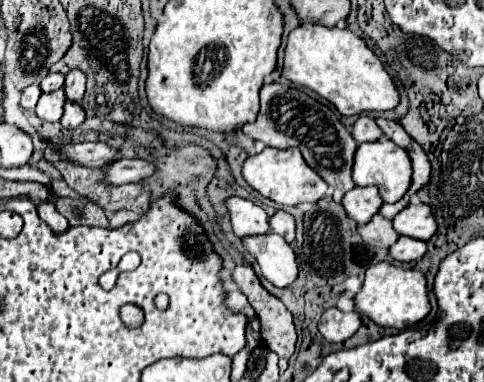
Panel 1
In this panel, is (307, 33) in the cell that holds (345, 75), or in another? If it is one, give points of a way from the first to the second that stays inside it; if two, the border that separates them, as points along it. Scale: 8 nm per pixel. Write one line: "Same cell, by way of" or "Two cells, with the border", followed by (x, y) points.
Same cell, by way of (334, 65)

